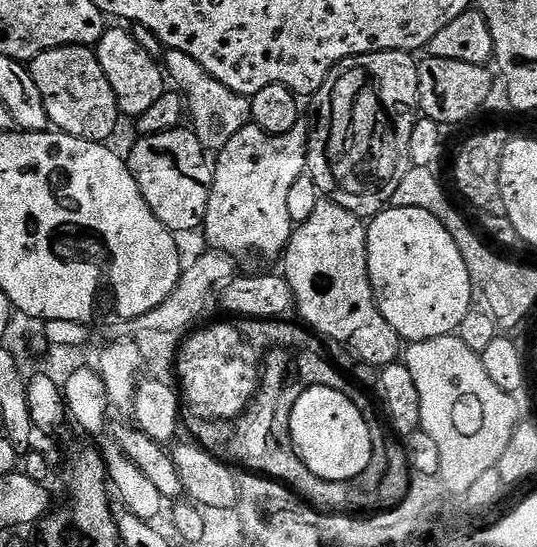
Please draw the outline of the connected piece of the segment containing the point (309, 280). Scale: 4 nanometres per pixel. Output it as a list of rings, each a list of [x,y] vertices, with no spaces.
[[[321,197],[314,213],[293,229],[292,238],[282,255],[283,262],[282,276],[290,284],[290,292],[296,301],[295,313],[300,314],[299,321],[309,331],[317,330],[322,337],[345,346],[358,361],[365,362],[371,368],[388,366],[401,357],[402,340],[398,332],[386,324],[386,316],[382,316],[370,284],[368,228],[365,219],[342,208],[342,204],[334,204],[329,198]]]

